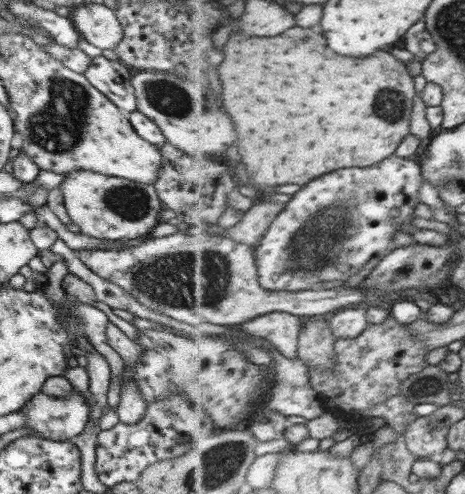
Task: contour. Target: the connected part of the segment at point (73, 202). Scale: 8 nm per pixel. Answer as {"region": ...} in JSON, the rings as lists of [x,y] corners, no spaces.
{"region":[[[93,171],[66,172],[58,187],[71,222],[79,226],[81,233],[106,241],[150,236],[164,208],[154,185]]]}

